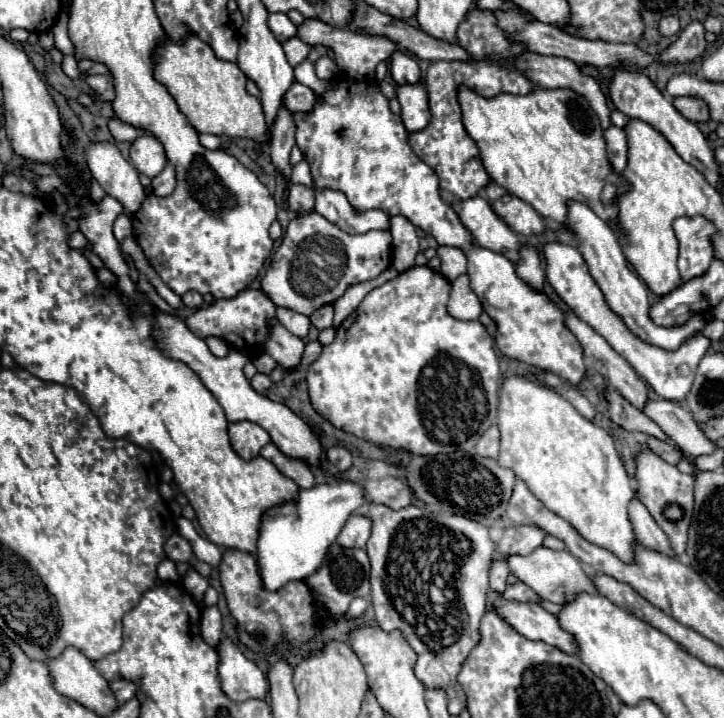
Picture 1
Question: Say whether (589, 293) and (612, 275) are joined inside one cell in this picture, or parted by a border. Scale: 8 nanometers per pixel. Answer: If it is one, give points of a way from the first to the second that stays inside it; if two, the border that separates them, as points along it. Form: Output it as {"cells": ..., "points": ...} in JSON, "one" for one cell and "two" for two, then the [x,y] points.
{"cells":"two","points":[[586,261],[589,273],[595,279],[595,283],[601,288],[602,294],[605,295],[610,310],[613,310]]}

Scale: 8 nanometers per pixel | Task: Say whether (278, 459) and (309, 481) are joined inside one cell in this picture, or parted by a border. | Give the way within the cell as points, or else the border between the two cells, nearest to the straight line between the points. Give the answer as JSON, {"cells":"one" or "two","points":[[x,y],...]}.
{"cells":"one","points":[[295,466]]}

